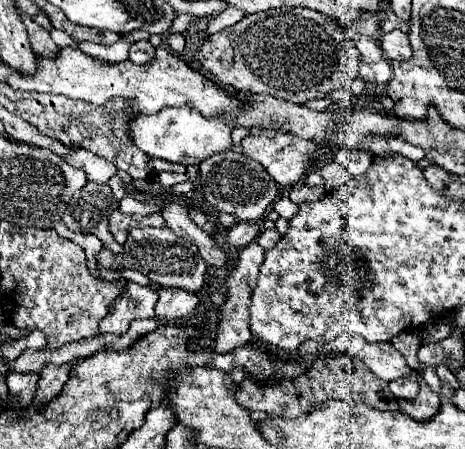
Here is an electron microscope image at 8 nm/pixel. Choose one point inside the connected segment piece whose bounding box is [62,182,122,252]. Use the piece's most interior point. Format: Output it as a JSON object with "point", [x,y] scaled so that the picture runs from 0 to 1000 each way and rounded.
{"point":[191,465]}

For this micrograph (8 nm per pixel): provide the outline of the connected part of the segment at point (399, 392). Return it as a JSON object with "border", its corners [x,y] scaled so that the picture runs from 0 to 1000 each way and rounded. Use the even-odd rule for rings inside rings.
{"border":[[[886,824],[886,833],[869,846],[839,851],[839,873],[847,878],[847,886],[873,886],[873,891],[895,886],[895,878],[899,878],[899,833],[895,833],[895,824]]]}

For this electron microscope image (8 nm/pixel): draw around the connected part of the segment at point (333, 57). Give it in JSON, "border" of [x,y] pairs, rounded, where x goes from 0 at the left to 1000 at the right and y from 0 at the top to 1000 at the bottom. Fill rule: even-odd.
{"border":[[[615,13],[525,36],[503,58],[482,62],[469,76],[456,76],[430,107],[426,134],[456,169],[465,169],[486,192],[538,209],[581,209],[589,218],[632,232],[649,232],[667,218],[697,218],[705,205],[753,187],[770,169],[774,143],[766,98],[740,80],[735,58],[718,40],[667,18]]]}

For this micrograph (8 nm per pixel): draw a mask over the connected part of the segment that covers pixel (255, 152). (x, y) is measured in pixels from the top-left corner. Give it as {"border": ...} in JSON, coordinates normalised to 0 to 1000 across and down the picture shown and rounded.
{"border":[[[598,294],[589,307],[568,298],[533,298],[520,312],[520,343],[551,356],[598,410],[637,410],[667,374],[675,316],[645,303]]]}

